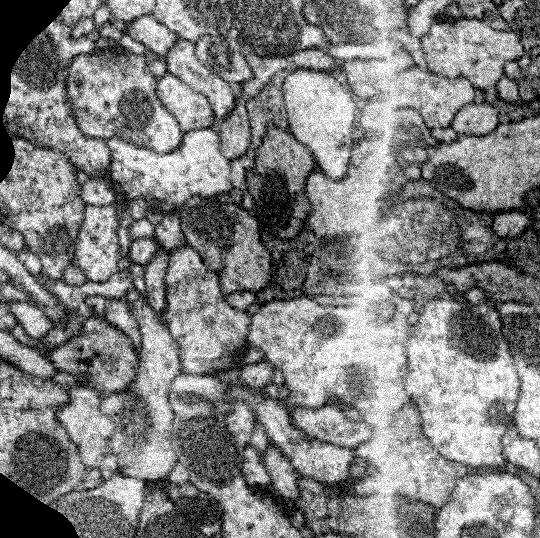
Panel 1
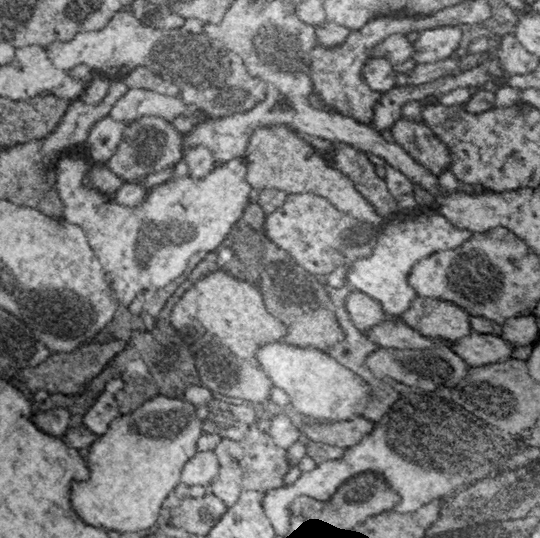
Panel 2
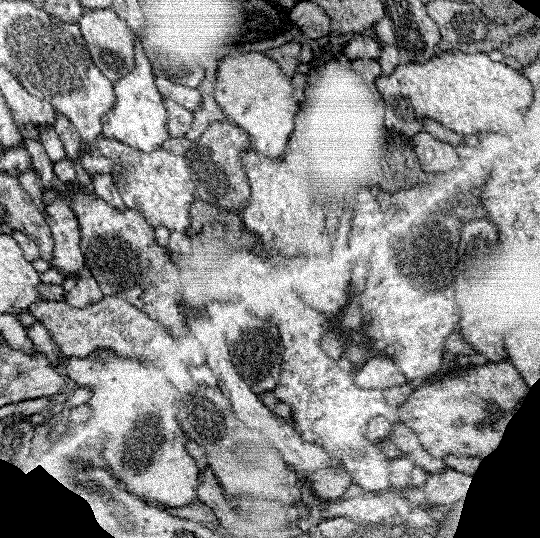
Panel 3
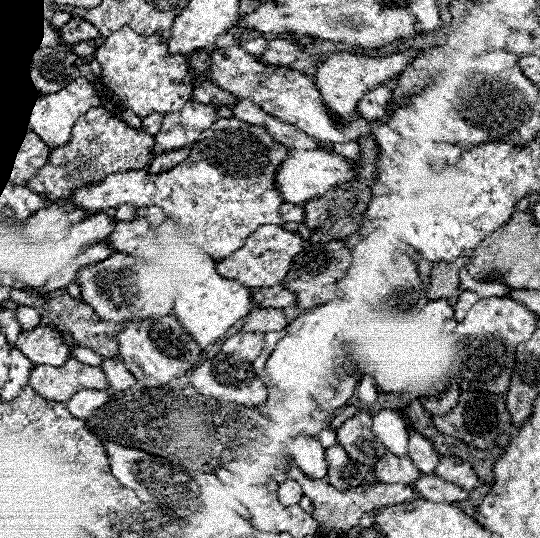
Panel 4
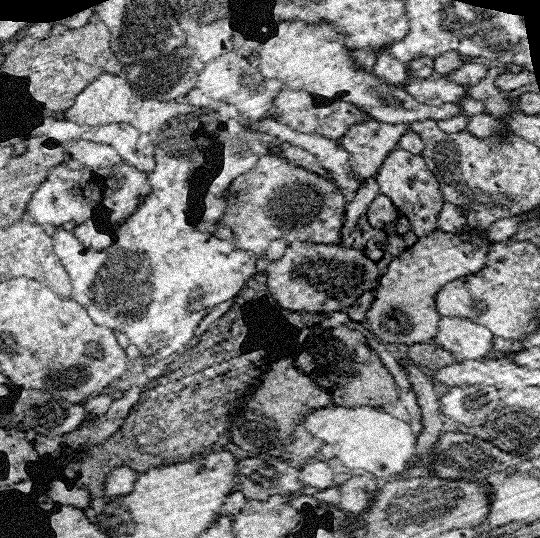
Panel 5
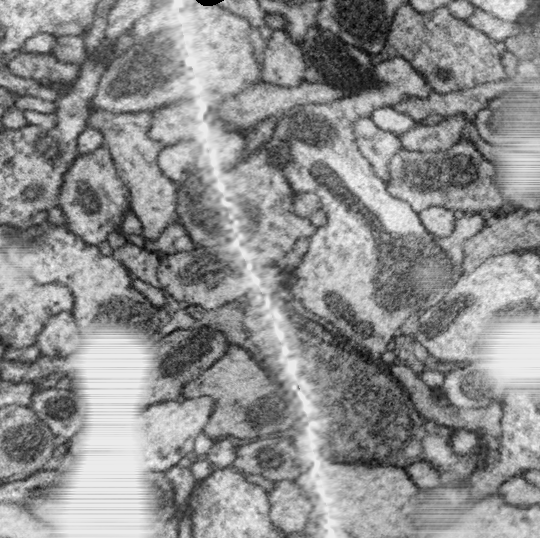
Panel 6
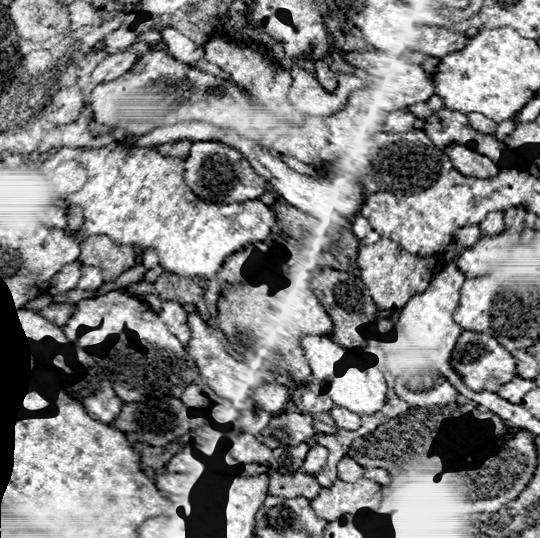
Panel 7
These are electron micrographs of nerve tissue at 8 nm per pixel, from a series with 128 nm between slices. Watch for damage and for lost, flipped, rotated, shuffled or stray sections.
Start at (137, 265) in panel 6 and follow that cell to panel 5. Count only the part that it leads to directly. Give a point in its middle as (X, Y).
(394, 246)

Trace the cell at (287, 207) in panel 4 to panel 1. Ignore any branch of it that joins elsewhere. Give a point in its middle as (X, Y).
(240, 299)

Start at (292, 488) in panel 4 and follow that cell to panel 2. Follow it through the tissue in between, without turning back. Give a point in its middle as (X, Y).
(285, 434)

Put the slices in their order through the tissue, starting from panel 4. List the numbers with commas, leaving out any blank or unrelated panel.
4, 7, 3, 2, 1, 5, 6

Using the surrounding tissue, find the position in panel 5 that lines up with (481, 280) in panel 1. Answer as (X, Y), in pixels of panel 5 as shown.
(103, 422)

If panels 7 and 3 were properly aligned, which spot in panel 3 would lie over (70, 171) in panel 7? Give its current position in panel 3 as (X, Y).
(357, 457)

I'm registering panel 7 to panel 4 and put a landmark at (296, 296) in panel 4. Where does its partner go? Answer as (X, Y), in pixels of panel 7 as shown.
(350, 326)

